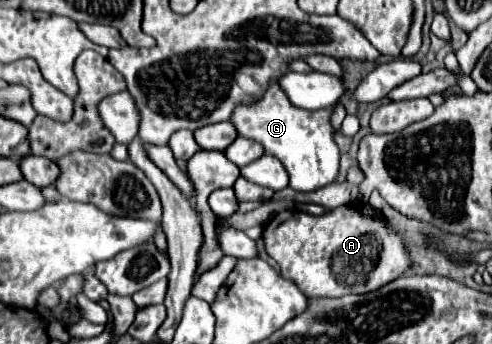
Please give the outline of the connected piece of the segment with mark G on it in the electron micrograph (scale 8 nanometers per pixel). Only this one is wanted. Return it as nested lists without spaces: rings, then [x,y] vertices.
[[[273,81],[271,87],[267,89],[267,93],[253,105],[239,105],[239,109],[235,109],[231,121],[235,121],[235,129],[239,129],[239,135],[243,137],[251,137],[255,141],[259,141],[265,147],[267,155],[279,157],[279,161],[285,165],[287,173],[289,173],[289,187],[293,191],[317,191],[329,183],[333,183],[339,175],[339,147],[333,139],[335,131],[329,123],[329,115],[331,115],[331,107],[327,109],[319,109],[315,113],[307,113],[305,109],[295,109],[281,93],[279,83]]]

